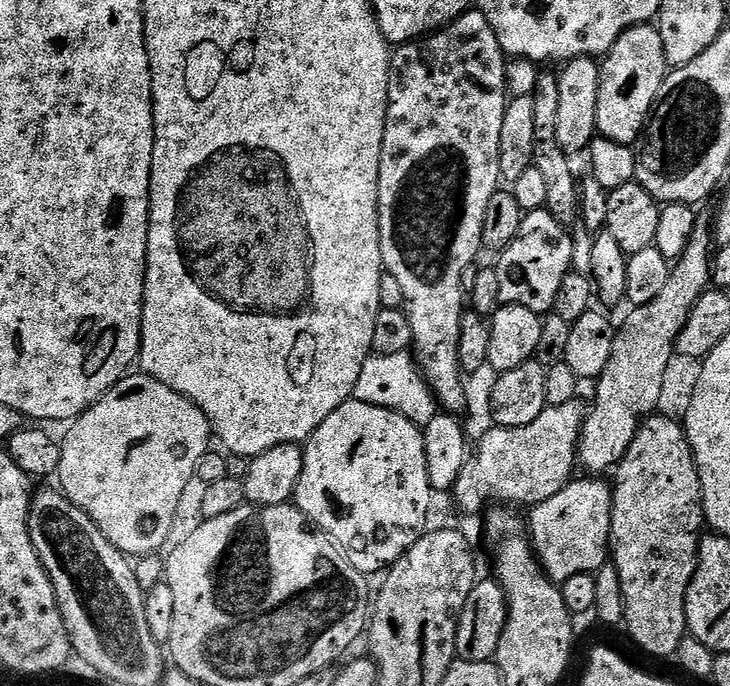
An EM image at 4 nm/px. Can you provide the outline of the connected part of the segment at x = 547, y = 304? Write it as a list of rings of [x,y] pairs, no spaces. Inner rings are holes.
[[[547,210],[525,211],[514,238],[499,249],[500,261],[494,264],[498,278],[498,298],[501,304],[526,306],[537,314],[553,311],[562,278],[572,268],[572,237],[570,232]]]

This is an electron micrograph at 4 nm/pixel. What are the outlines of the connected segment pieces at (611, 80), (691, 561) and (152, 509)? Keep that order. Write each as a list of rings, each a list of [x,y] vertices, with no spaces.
[[[646,23],[626,30],[618,38],[618,42],[614,42],[614,46],[608,51],[607,56],[603,57],[600,64],[600,85],[598,86],[598,108],[596,110],[597,133],[605,140],[613,140],[629,146],[635,145],[643,133],[644,125],[657,101],[656,95],[669,68],[670,65],[664,60],[659,27]]]
[[[656,416],[645,419],[641,423],[640,429],[634,434],[634,438],[630,442],[630,446],[626,450],[626,454],[620,459],[619,464],[615,465],[616,484],[612,488],[612,517],[610,518],[610,534],[608,535],[608,543],[610,545],[610,560],[616,565],[618,570],[618,578],[622,582],[622,598],[624,599],[624,623],[623,627],[628,628],[628,632],[632,635],[632,640],[644,652],[649,652],[652,656],[668,656],[675,657],[678,648],[678,642],[682,642],[682,638],[688,632],[688,623],[686,622],[686,610],[684,603],[686,602],[686,594],[688,587],[694,574],[696,573],[696,562],[700,559],[700,542],[702,539],[702,531],[706,521],[704,518],[704,503],[700,501],[700,475],[696,469],[696,463],[692,457],[692,447],[688,444],[688,437],[684,434],[683,423],[679,419],[671,420],[668,416]]]
[[[147,374],[132,375],[125,375],[124,379],[119,380],[102,399],[91,404],[81,416],[77,416],[75,420],[67,425],[68,433],[65,434],[64,440],[61,439],[59,441],[60,461],[55,470],[55,475],[57,477],[60,476],[59,491],[67,496],[71,504],[77,504],[96,523],[100,533],[119,552],[124,553],[129,558],[148,556],[151,552],[158,551],[167,542],[168,535],[172,532],[172,523],[176,520],[176,511],[180,508],[180,499],[183,498],[184,491],[188,488],[188,483],[193,483],[194,462],[198,462],[198,458],[202,458],[202,454],[209,451],[210,444],[208,444],[208,440],[210,441],[212,436],[212,428],[208,425],[203,409],[197,407],[192,400],[188,400],[185,396],[170,390],[170,386],[158,382],[153,376]]]

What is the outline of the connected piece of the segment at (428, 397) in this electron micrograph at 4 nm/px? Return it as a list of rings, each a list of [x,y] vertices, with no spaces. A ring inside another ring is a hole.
[[[408,350],[394,354],[376,352],[369,355],[358,374],[352,396],[367,404],[394,410],[402,414],[402,418],[410,418],[410,422],[421,426],[429,424],[438,415],[436,393],[433,392],[431,384],[425,380],[415,355]]]

